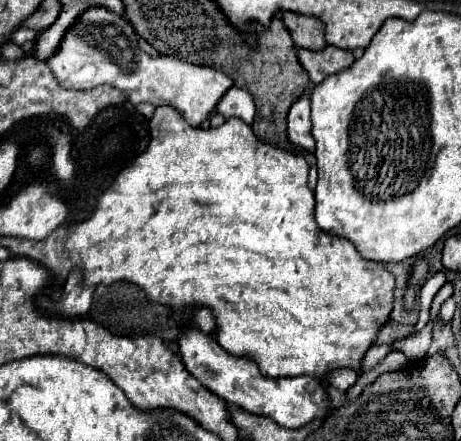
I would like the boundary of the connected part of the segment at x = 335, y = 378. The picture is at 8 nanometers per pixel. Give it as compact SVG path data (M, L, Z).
M335 370L329 376L329 384L337 386L343 392L347 392L355 382L357 382L357 372L353 372L353 370Z

